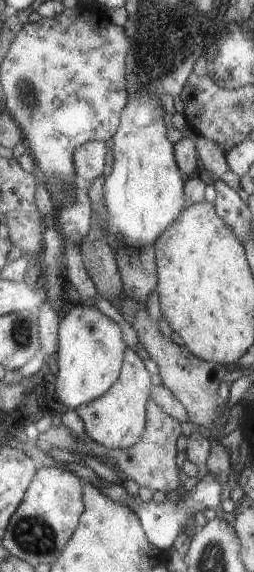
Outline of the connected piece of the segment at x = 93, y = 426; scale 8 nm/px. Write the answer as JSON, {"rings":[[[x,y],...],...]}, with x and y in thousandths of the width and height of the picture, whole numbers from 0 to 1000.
{"rings":[[[500,608],[500,621],[488,628],[484,649],[457,671],[433,677],[417,689],[354,706],[331,706],[299,713],[299,724],[331,740],[331,752],[354,766],[417,783],[457,787],[504,787],[559,769],[583,738],[583,703],[606,682],[606,664],[591,647],[575,643],[563,624],[547,615]]]}

